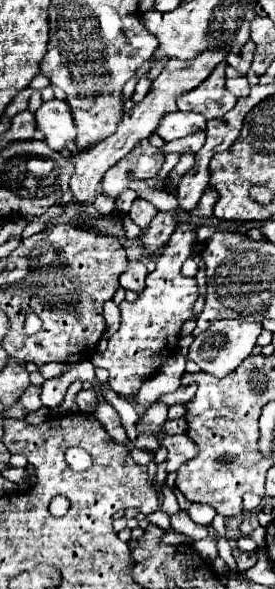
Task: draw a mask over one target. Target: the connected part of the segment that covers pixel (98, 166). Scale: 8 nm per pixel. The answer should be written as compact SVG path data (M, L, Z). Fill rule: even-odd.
M203 52L203 56L197 56L195 60L169 60L165 64L165 68L161 70L161 74L155 78L155 82L151 84L151 90L145 94L145 98L141 102L137 102L129 112L125 112L119 128L115 130L115 134L111 134L109 138L97 142L95 146L87 148L87 150L81 150L77 154L69 152L69 150L63 150L61 154L65 158L69 158L75 166L75 172L69 180L69 188L73 192L73 200L77 204L85 204L85 202L91 202L99 190L99 182L103 180L105 172L115 164L119 162L121 158L125 158L141 140L145 140L147 136L151 136L155 132L155 128L159 126L159 116L163 116L163 112L175 112L177 110L177 96L181 92L187 92L187 90L193 90L195 86L199 86L209 74L211 74L211 68L215 68L215 64L223 62L227 56L227 52Z

